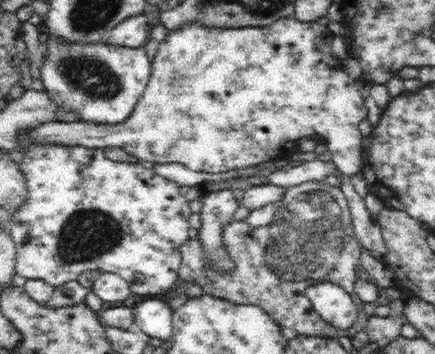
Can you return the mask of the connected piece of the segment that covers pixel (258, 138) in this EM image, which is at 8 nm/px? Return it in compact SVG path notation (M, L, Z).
M293 16L281 18L267 26L251 26L241 29L219 29L197 24L195 21L183 25L181 29L167 30L167 36L159 40L155 53L155 58L151 62L150 78L142 97L138 99L134 113L131 113L122 124L118 125L96 125L91 122L49 122L33 129L32 143L55 143L55 145L85 146L87 148L117 147L126 153L149 161L150 163L159 162L178 162L184 164L189 170L204 172L214 178L225 170L235 170L235 168L249 168L261 162L277 160L281 158L283 150L289 150L287 146L298 142L305 136L321 136L327 144L325 149L331 152L333 163L341 174L353 178L361 173L362 162L361 152L364 137L359 130L360 123L367 118L367 108L365 102L356 87L356 81L343 74L342 62L331 54L331 40L336 32L329 26L323 26L316 21L301 22Z

